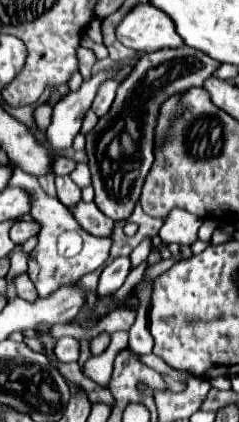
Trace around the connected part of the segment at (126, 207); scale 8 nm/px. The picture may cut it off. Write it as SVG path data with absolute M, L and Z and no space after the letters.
M191 47L163 49L155 53L141 55L131 73L119 83L115 101L107 115L103 115L97 125L85 135L85 153L89 159L95 205L113 221L123 221L131 215L135 203L139 201L141 187L153 163L153 143L155 125L159 119L161 105L189 87L203 85L219 67L203 51Z

